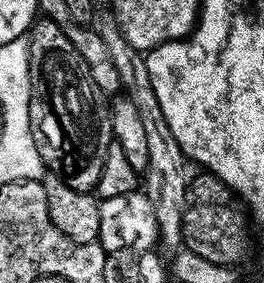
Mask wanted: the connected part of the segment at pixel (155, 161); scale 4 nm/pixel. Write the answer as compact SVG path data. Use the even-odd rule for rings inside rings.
M111 18L99 20L98 30L102 41L110 49L110 57L114 57L114 65L118 65L118 73L122 77L122 88L135 103L135 108L142 117L142 129L146 129L146 142L150 153L148 168L142 173L142 190L148 196L150 205L154 209L154 221L158 221L160 237L159 246L165 247L169 253L181 250L182 221L184 220L184 206L188 203L188 185L190 182L190 160L184 154L182 145L174 138L170 124L162 114L162 105L158 105L158 97L154 97L154 85L148 76L144 64L144 55L135 51L126 41L119 27Z

